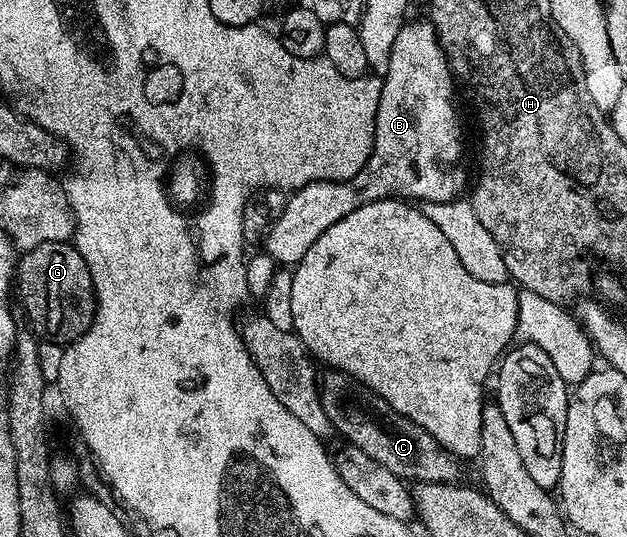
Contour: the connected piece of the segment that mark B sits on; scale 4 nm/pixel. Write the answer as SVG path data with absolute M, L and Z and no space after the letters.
M429 19L412 20L403 23L400 34L396 34L388 70L381 77L382 93L380 106L376 110L374 149L351 180L313 180L289 193L284 214L270 223L264 241L264 250L275 265L297 266L304 254L308 254L308 246L312 246L312 242L316 242L316 238L320 238L328 226L336 226L340 218L348 218L348 214L352 214L352 210L360 210L360 206L391 198L427 204L448 202L459 199L467 191L468 176L466 180L466 168L462 165L462 128L458 125L458 112L454 109L456 84L452 79L450 64L442 53L438 36Z

